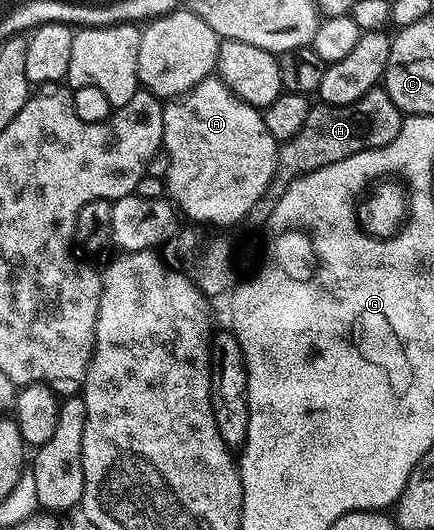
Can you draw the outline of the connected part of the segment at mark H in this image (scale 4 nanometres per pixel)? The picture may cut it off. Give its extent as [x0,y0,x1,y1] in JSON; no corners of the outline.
[275,87,404,183]

